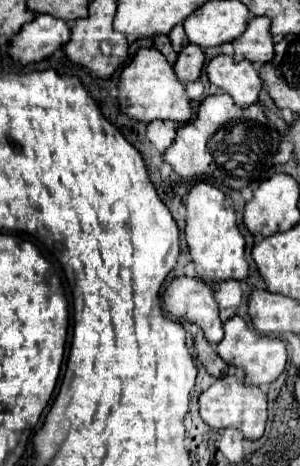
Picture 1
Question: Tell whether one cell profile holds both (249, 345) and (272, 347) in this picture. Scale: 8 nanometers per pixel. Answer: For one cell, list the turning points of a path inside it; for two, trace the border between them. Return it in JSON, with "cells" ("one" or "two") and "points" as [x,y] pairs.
{"cells":"one","points":[[260,348]]}

